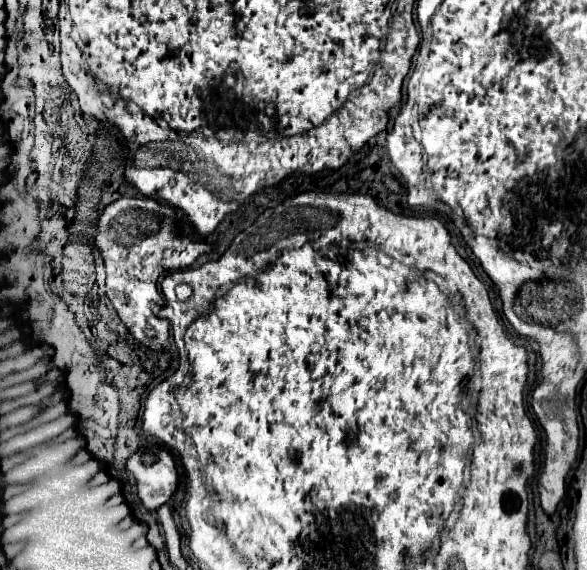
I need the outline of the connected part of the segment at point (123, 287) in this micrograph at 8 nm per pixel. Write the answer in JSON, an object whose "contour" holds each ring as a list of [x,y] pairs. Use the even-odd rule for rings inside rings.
{"contour":[[[120,198],[108,204],[98,218],[96,250],[100,252],[106,268],[106,295],[116,308],[120,320],[128,332],[142,344],[160,350],[166,344],[170,324],[158,318],[158,310],[164,306],[164,296],[158,290],[160,274],[188,268],[190,258],[198,258],[212,248],[204,242],[174,236],[176,210],[162,206],[152,198]],[[146,330],[154,330],[154,338],[146,336]]]}

